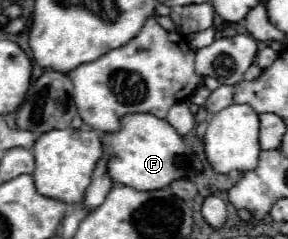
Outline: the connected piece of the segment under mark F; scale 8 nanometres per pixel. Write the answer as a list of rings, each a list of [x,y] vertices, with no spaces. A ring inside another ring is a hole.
[[[153,114],[123,116],[121,128],[105,136],[105,152],[109,154],[107,172],[111,180],[135,190],[159,190],[169,186],[171,180],[187,176],[189,170],[201,170],[201,162],[195,158],[191,146],[167,120],[161,120]]]

